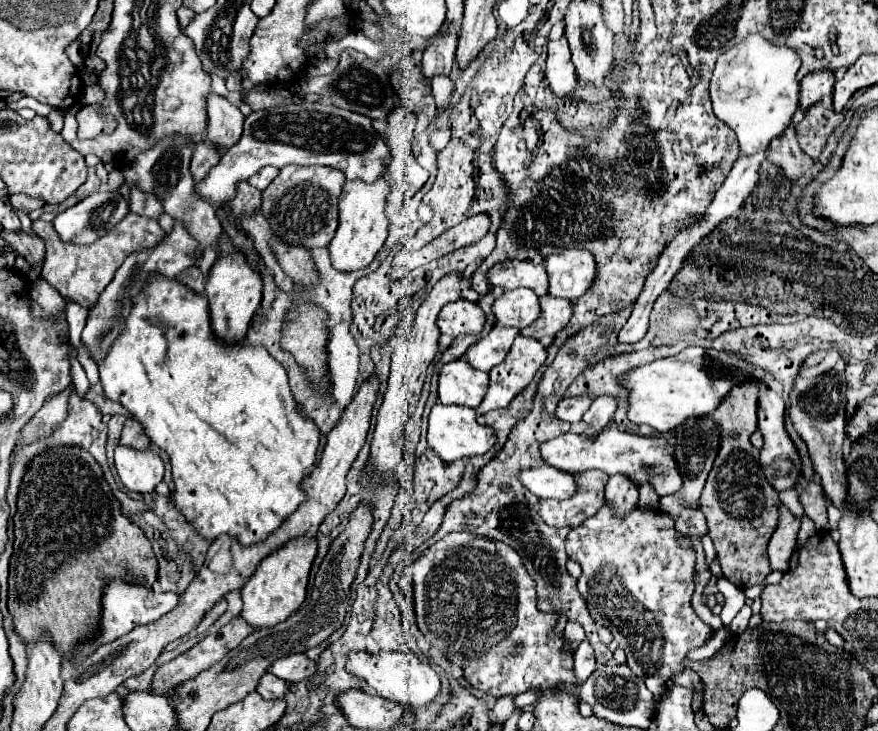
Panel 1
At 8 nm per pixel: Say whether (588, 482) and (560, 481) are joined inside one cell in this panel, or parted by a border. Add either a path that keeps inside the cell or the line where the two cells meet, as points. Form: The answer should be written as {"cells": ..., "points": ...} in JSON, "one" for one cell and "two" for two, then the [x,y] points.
{"cells":"two","points":[[540,498],[553,498],[563,500],[572,497],[573,493],[575,493],[575,491],[577,490],[577,484],[575,478],[573,477],[573,474]]}

